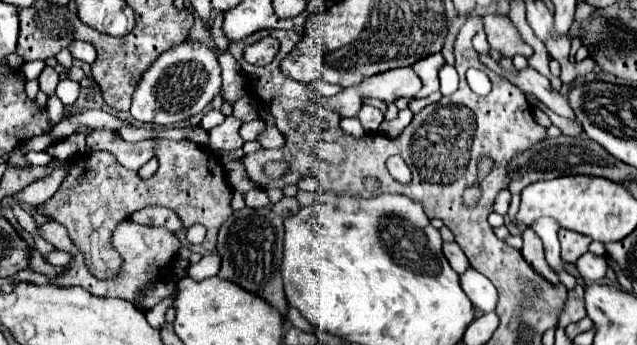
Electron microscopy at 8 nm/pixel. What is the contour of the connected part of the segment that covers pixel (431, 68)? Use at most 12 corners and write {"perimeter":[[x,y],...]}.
{"perimeter":[[442,54],[418,60],[412,68],[422,80],[420,98],[438,90]]}

